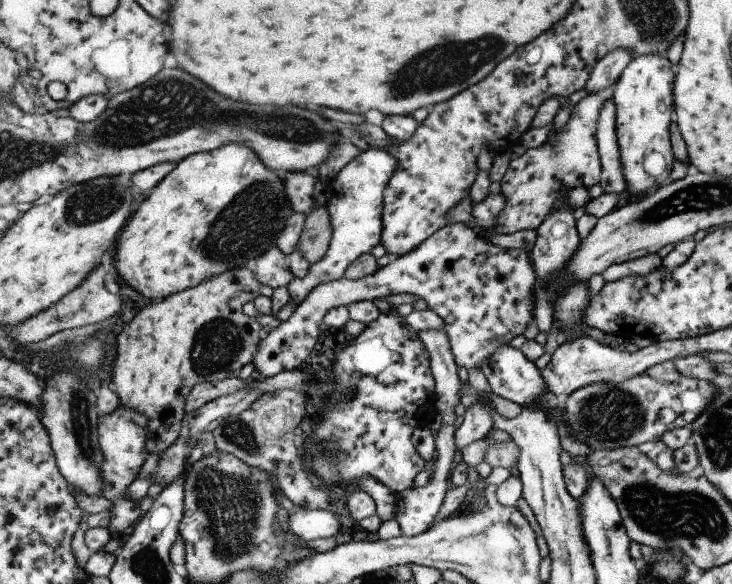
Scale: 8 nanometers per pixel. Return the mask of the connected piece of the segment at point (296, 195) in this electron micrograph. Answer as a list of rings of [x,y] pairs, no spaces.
[[[313,171],[289,172],[284,174],[285,194],[295,213],[310,213],[315,206],[315,188],[318,177]]]

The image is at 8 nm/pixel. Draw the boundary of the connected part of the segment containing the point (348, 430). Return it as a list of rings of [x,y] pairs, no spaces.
[[[392,307],[391,312],[381,312],[377,319],[367,324],[355,342],[335,356],[334,367],[330,371],[336,384],[330,398],[323,401],[325,404],[321,423],[310,433],[308,439],[300,442],[302,453],[306,451],[307,456],[311,456],[312,468],[316,473],[313,477],[319,476],[324,487],[333,484],[344,486],[365,476],[375,476],[394,493],[402,493],[403,490],[413,488],[417,475],[430,467],[417,452],[412,436],[415,428],[426,427],[435,418],[439,398],[430,352],[421,340],[420,333],[407,327],[406,317],[400,316]]]

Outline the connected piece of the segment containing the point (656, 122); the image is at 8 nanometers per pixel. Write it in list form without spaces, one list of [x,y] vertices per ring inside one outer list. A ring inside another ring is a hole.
[[[638,56],[629,66],[625,67],[623,74],[614,85],[613,99],[617,106],[616,123],[617,136],[621,149],[621,162],[623,174],[627,180],[627,188],[637,197],[646,195],[652,186],[660,186],[664,180],[671,178],[676,158],[671,140],[671,122],[675,117],[676,102],[674,101],[676,70],[673,63],[663,56]]]

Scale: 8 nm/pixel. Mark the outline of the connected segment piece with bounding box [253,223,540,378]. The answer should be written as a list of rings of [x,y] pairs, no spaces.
[[[466,223],[447,225],[439,232],[435,232],[430,239],[425,240],[419,248],[401,258],[394,258],[385,267],[377,269],[375,274],[355,280],[346,276],[337,277],[334,281],[315,287],[303,304],[294,309],[293,316],[289,320],[280,322],[277,328],[261,340],[257,354],[253,358],[255,370],[265,378],[271,378],[279,373],[300,368],[299,366],[315,350],[315,344],[319,340],[319,325],[332,308],[349,306],[363,300],[384,299],[391,294],[414,294],[424,299],[428,308],[445,320],[446,332],[449,334],[457,364],[466,370],[479,369],[479,364],[483,360],[489,359],[498,348],[509,344],[511,340],[516,343],[517,336],[524,335],[527,326],[531,322],[536,322],[535,293],[540,281],[537,279],[538,274],[533,265],[534,260],[527,250],[501,248]]]

